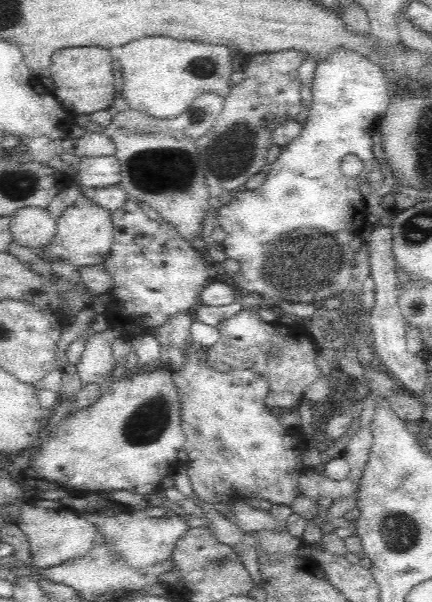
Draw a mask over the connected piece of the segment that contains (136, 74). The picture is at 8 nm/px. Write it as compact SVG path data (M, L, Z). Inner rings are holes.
M168 36L144 37L130 41L128 45L122 47L122 55L118 57L124 79L120 96L126 100L130 109L148 113L148 116L158 119L177 117L180 113L184 113L201 94L218 94L222 99L230 94L233 74L232 55L233 50L224 45L204 45L200 41L176 41Z

